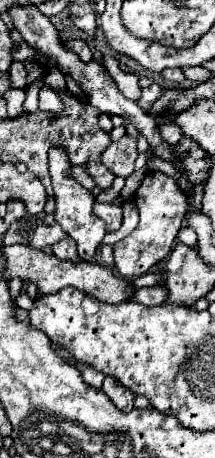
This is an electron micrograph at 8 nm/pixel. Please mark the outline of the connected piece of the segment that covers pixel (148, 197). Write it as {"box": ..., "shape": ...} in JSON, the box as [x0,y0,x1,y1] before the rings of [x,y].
{"box":[114,172,188,278],"shape":[[[162,172],[146,174],[146,178],[142,180],[140,188],[134,194],[134,202],[140,212],[140,222],[128,238],[120,240],[114,246],[116,270],[124,278],[138,278],[138,276],[146,274],[152,266],[162,262],[172,252],[178,230],[182,228],[182,222],[188,214],[188,200],[186,200],[184,192],[176,186],[176,182],[170,176],[166,176]]]}

